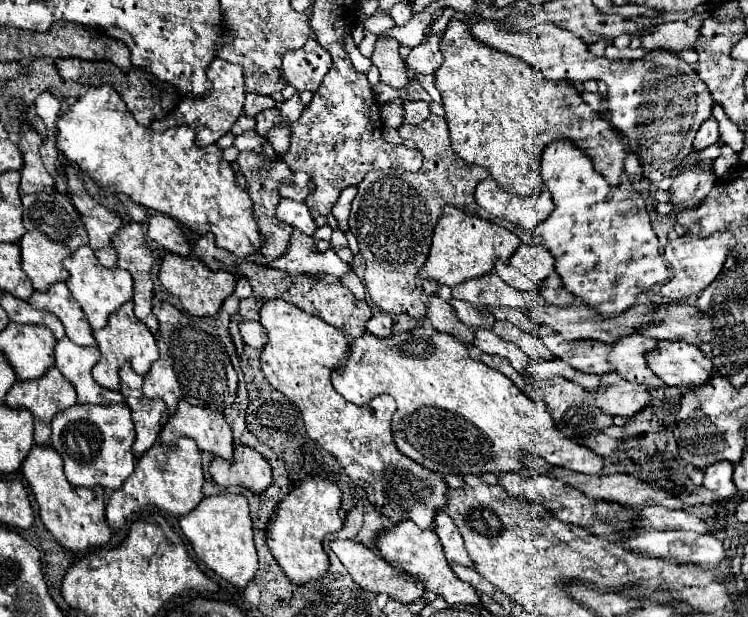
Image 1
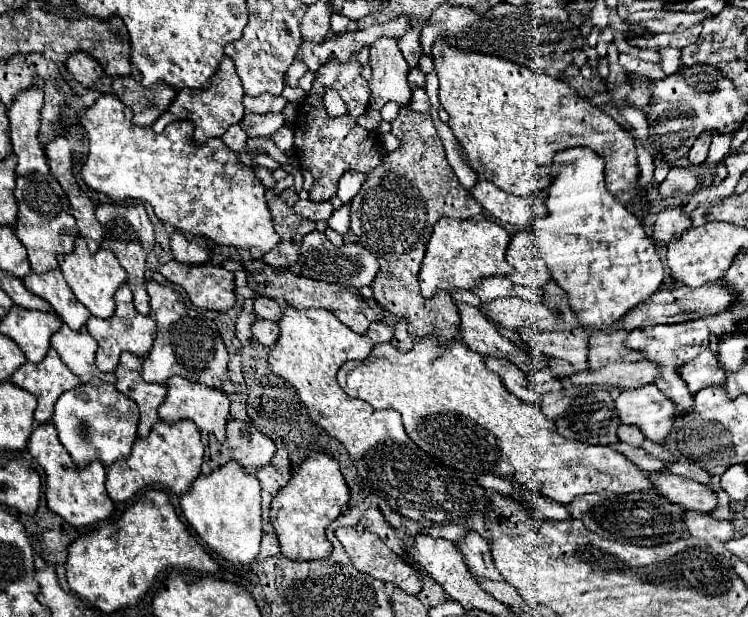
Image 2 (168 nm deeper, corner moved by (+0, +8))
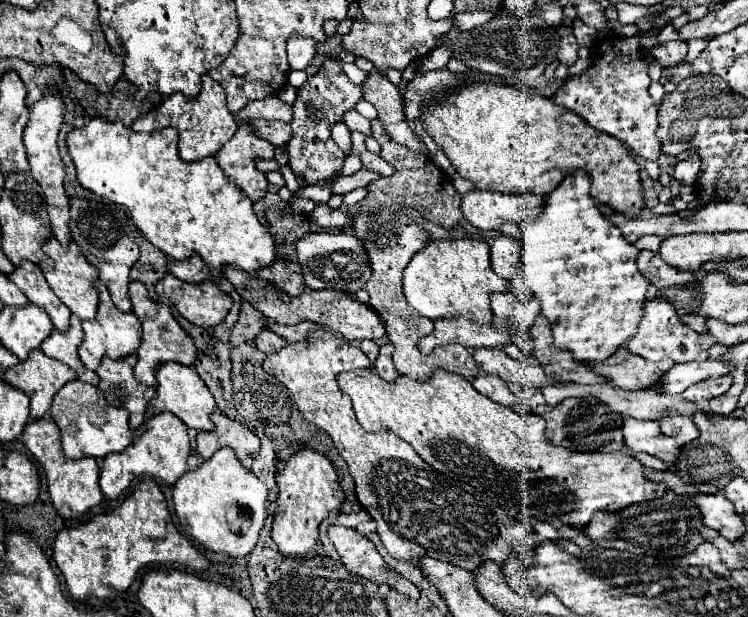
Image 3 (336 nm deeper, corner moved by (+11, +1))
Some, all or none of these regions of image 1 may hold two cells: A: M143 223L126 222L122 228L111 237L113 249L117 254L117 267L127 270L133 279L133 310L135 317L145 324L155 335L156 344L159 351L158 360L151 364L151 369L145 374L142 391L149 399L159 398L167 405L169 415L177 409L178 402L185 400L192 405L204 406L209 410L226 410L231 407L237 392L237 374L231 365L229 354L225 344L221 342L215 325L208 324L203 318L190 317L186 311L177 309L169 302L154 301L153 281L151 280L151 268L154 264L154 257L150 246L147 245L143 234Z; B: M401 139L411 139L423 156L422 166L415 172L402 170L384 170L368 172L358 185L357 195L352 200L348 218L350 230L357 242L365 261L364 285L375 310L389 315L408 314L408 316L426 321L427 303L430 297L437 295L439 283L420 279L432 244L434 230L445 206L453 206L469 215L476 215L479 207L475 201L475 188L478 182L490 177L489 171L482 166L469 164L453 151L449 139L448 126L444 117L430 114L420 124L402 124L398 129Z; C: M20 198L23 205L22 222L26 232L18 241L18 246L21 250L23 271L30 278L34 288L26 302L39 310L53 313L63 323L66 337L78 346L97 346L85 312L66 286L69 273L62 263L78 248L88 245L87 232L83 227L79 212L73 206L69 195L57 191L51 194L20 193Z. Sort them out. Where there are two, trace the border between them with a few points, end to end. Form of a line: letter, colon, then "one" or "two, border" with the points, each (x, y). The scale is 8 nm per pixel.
A: two, border (155, 302), (151, 308), (157, 320), (155, 335)
B: one
C: two, border (65, 282), (56, 281), (44, 289), (34, 291)

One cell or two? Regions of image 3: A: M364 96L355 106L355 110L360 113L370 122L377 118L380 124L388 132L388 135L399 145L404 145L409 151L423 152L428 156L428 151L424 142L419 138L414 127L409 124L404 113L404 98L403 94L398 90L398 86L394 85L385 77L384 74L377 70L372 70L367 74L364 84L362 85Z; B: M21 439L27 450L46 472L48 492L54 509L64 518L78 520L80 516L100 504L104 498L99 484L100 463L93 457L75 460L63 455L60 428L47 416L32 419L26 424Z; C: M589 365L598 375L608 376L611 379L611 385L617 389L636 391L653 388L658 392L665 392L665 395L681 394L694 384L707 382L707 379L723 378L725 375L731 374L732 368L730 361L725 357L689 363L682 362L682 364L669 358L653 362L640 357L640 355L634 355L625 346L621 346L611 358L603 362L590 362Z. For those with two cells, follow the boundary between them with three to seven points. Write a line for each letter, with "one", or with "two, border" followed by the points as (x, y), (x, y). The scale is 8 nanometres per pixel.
A: two, border (363, 97), (374, 107), (377, 117)
B: one
C: two, border (678, 363), (662, 377), (661, 383), (653, 388)

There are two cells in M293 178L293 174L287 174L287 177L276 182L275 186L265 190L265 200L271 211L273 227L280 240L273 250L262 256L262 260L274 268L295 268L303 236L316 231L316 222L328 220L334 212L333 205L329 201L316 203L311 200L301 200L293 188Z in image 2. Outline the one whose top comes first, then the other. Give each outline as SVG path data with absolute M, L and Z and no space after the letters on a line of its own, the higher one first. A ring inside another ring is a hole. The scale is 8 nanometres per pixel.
M287 174L287 177L276 182L275 186L265 190L265 200L271 211L273 227L280 240L273 250L262 256L262 260L274 268L295 268L303 236L311 231L316 231L316 222L298 216L293 211L293 206L300 199L298 192L293 188L293 178L293 174Z
M301 200L293 206L293 211L307 220L319 222L321 220L328 220L333 210L333 205L329 201L313 202L311 200Z

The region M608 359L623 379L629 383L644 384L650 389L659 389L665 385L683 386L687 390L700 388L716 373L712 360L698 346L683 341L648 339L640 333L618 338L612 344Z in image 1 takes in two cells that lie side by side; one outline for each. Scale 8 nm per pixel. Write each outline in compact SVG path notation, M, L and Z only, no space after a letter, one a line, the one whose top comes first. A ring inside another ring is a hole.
M630 334L618 338L608 353L609 363L629 383L644 384L650 389L665 386L647 362L647 355L658 347L655 339L644 338L642 334Z
M658 341L658 347L647 355L651 370L667 386L700 388L716 373L715 365L698 346L687 342Z

